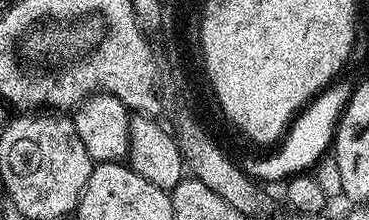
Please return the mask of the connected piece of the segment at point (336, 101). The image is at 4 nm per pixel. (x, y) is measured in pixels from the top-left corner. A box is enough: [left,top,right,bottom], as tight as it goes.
[242,80,353,181]

